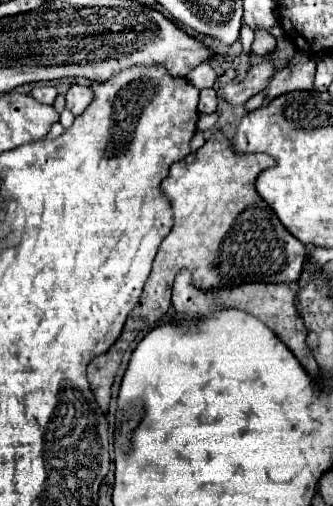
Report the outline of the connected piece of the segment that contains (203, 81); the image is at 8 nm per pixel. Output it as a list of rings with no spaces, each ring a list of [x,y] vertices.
[[[199,64],[199,66],[195,66],[187,76],[185,76],[195,88],[209,88],[209,86],[213,86],[215,84],[215,80],[217,80],[217,74],[215,74],[215,70],[209,66],[209,64]]]

